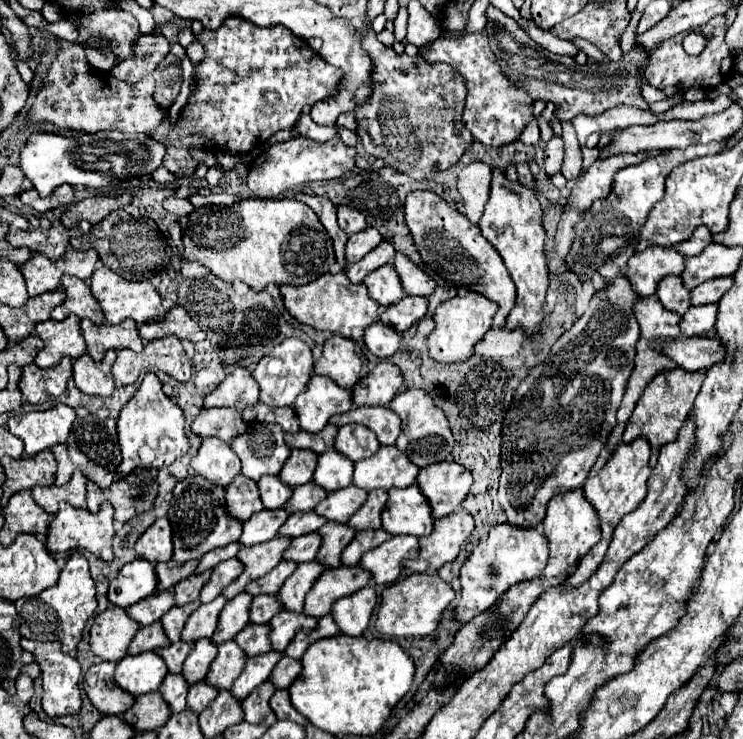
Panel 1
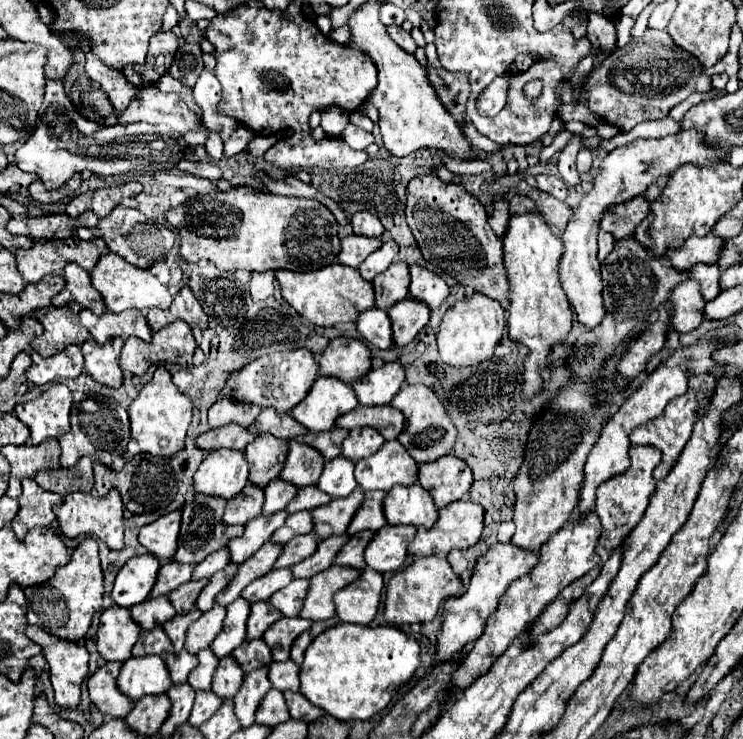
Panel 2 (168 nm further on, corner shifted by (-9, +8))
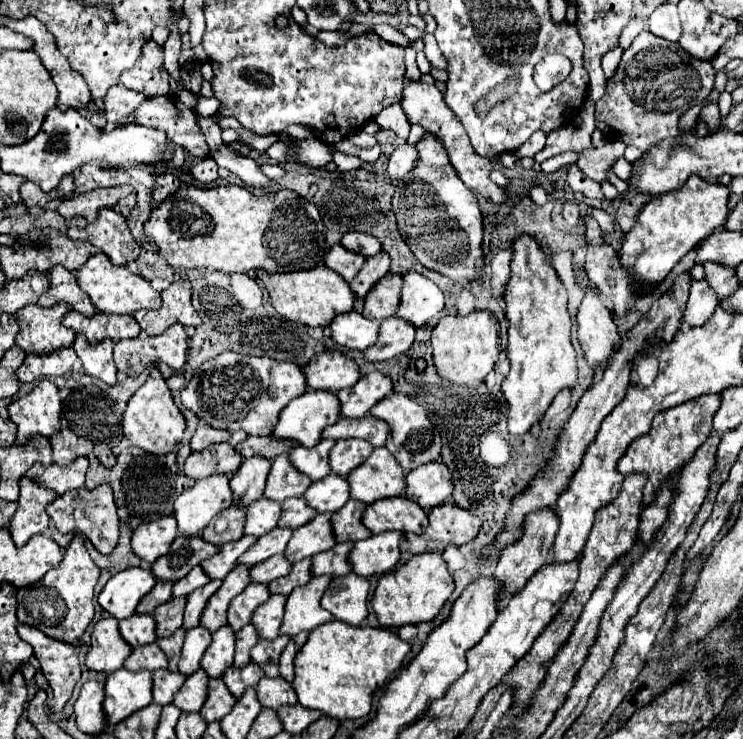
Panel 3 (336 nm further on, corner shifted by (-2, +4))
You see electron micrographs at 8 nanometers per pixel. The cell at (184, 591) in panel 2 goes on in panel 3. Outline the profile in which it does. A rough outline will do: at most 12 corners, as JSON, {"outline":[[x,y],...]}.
{"outline":[[186,596],[154,610],[156,634],[170,636],[182,626]]}

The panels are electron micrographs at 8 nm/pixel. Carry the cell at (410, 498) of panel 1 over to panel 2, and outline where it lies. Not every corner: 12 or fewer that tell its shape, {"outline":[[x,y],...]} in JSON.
{"outline":[[419,484],[393,486],[383,500],[387,524],[431,528],[437,508]]}

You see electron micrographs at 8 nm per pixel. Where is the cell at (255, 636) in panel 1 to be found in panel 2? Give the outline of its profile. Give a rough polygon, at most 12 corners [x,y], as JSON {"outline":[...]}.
{"outline":[[243,642],[233,652],[245,674],[271,664],[269,646]]}

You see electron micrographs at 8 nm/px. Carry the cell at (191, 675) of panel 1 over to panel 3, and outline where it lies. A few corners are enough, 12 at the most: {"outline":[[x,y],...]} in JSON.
{"outline":[[200,668],[174,696],[182,712],[198,712],[206,702],[208,676]]}

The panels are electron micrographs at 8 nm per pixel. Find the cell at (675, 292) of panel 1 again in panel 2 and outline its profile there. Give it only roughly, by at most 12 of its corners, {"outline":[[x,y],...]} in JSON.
{"outline":[[693,266],[693,280],[701,282],[705,300],[721,292],[719,266]]}

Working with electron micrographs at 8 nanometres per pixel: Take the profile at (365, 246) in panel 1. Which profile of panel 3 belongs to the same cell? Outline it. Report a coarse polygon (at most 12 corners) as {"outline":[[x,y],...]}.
{"outline":[[340,244],[324,256],[324,264],[346,282],[358,274],[364,260]]}

